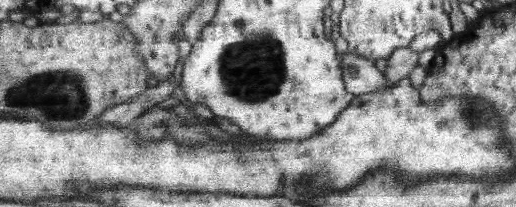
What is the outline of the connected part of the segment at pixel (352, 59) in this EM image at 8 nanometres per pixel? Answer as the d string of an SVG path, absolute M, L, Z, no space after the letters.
M346 52L342 58L346 89L355 96L384 91L392 86L389 84L388 76L380 72L374 61L351 52Z

